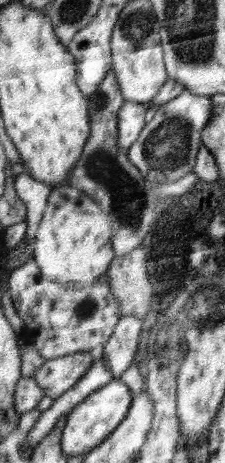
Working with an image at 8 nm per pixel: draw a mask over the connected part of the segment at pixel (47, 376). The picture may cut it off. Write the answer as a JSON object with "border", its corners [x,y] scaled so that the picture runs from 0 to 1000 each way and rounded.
{"border":[[[436,749],[409,758],[200,778],[142,812],[182,836],[187,849],[244,864],[373,812],[413,780],[453,762],[458,752]]]}

